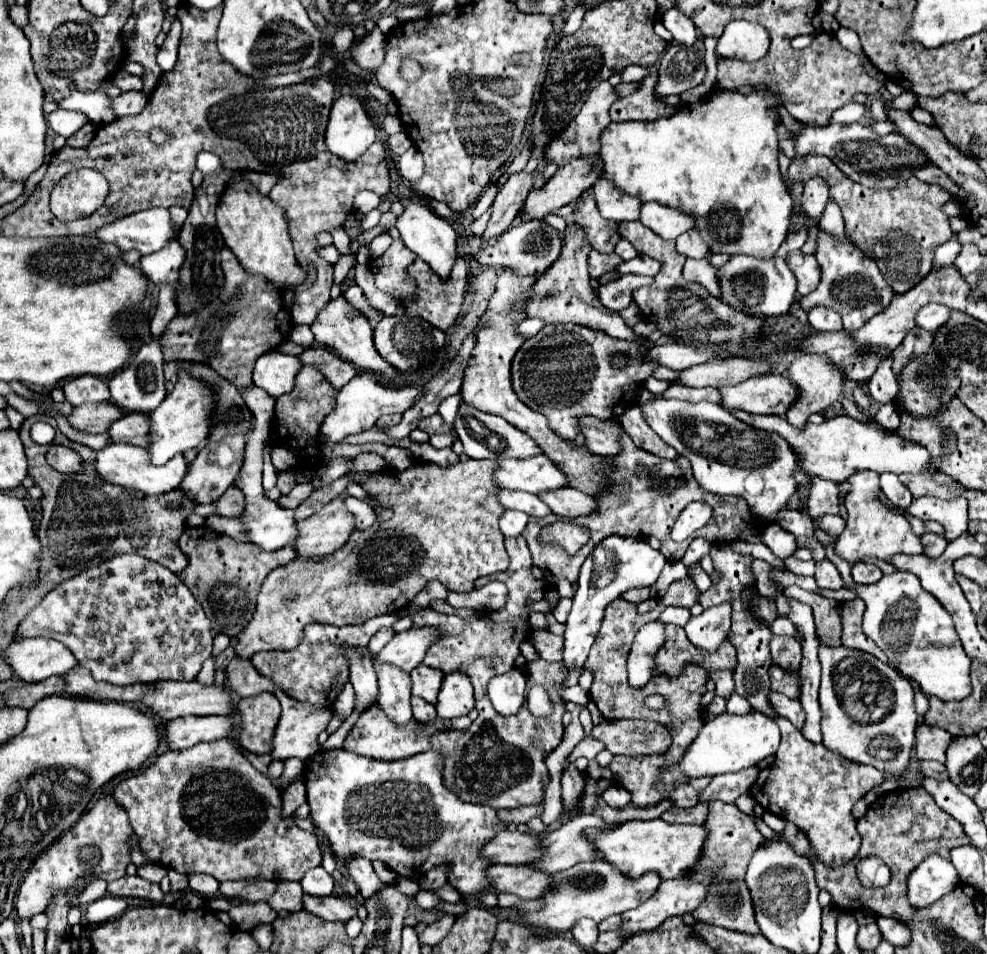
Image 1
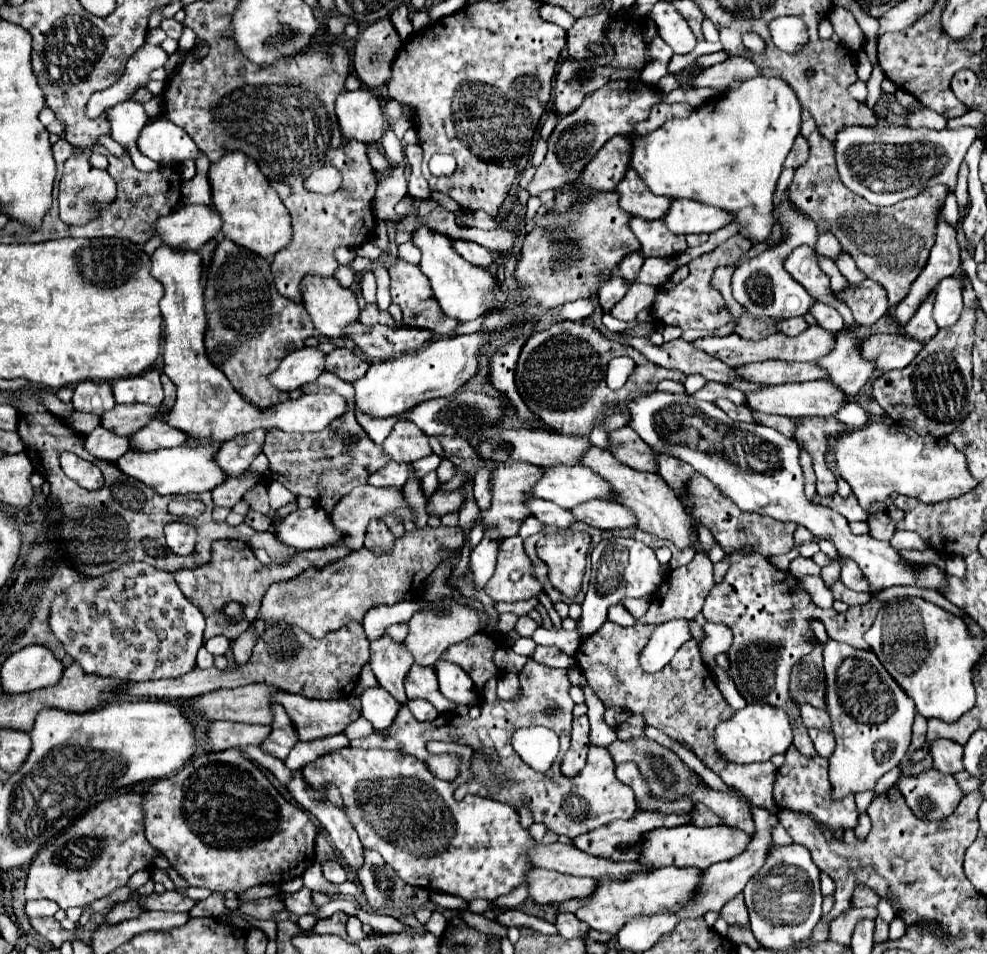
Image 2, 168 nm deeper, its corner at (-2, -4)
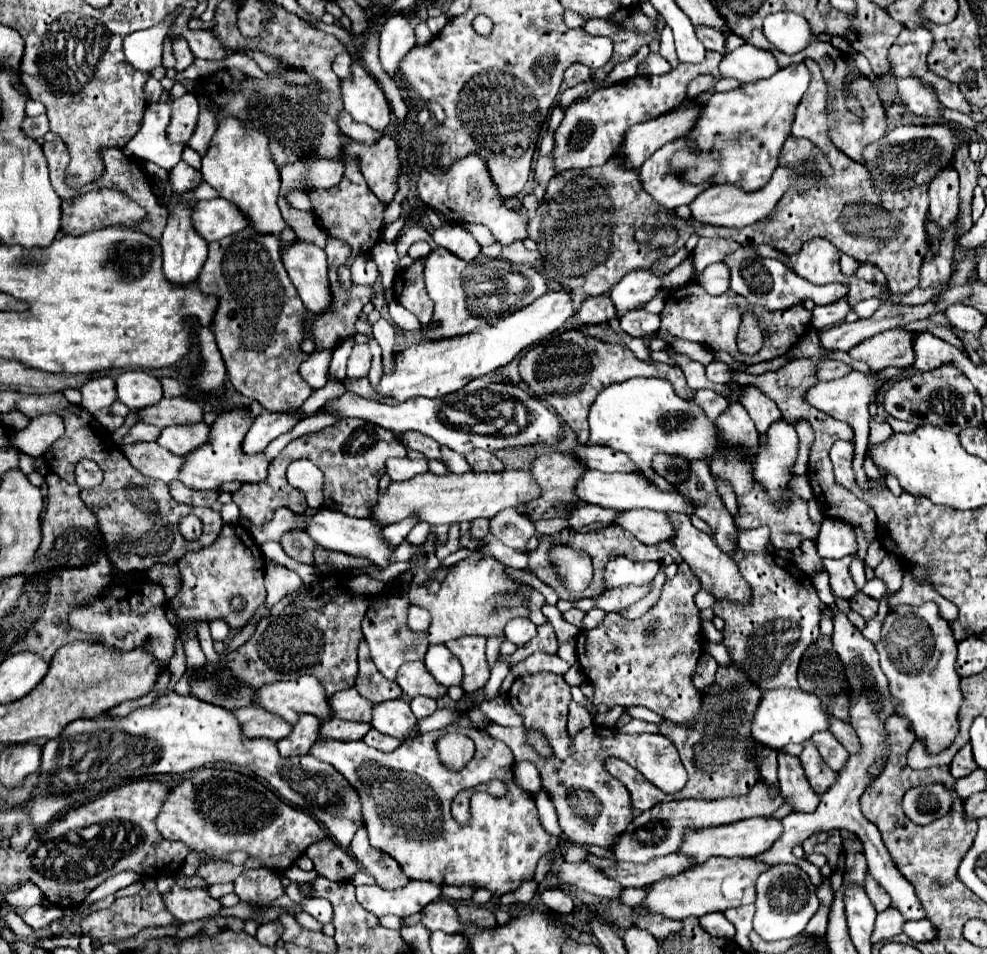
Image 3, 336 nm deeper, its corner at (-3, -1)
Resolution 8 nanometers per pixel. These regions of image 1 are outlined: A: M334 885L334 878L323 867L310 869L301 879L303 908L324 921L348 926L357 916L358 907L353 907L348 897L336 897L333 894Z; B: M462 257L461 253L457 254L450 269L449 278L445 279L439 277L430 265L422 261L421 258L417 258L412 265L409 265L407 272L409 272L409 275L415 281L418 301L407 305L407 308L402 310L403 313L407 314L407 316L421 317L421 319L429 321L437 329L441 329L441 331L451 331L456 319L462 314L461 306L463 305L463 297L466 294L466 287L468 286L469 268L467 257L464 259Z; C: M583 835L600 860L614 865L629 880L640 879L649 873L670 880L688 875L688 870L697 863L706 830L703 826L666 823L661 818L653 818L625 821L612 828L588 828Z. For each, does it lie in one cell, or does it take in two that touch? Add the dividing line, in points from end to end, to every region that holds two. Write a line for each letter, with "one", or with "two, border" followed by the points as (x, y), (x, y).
A: two, border (304, 894), (312, 896), (332, 894)
B: one
C: one

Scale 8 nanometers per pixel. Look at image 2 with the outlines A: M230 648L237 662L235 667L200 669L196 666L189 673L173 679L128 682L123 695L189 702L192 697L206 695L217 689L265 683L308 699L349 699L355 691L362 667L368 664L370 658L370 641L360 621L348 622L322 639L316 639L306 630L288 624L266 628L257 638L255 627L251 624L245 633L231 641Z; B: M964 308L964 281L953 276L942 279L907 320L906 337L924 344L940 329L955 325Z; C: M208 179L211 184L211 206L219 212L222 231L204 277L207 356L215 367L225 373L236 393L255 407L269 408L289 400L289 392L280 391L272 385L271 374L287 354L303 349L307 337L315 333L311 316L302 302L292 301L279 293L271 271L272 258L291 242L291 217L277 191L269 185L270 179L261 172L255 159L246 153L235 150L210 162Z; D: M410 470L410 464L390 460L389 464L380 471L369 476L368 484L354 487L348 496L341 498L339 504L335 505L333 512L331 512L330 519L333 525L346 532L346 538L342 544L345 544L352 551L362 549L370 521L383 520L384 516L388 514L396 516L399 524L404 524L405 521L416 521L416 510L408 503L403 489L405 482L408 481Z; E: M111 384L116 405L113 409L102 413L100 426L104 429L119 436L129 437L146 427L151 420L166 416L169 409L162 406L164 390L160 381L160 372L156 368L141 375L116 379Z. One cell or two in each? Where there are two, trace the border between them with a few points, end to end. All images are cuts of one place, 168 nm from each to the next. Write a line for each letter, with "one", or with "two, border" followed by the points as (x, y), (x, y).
A: two, border (258, 638), (252, 647), (248, 659), (244, 663), (237, 664)
B: two, border (936, 288), (932, 317), (940, 328)
C: two, border (221, 238), (228, 238), (237, 244), (243, 245), (263, 255), (270, 261)
D: two, border (368, 484), (385, 486), (402, 487)
E: two, border (116, 404), (142, 402), (161, 406)

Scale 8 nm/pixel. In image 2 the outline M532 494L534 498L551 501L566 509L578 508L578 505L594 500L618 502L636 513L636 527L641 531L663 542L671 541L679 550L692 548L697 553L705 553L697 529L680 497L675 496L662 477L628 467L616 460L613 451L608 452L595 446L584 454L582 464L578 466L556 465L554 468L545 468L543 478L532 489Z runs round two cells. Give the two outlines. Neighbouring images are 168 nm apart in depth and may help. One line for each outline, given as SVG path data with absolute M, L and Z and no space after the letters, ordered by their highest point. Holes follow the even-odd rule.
M596 446L584 454L582 466L591 468L610 481L620 496L618 503L636 513L636 527L641 531L646 531L663 542L671 541L679 550L692 548L697 553L705 553L697 529L686 513L680 497L675 496L675 492L668 488L659 474L637 471L616 460L613 451L608 452Z
M556 465L545 468L543 478L532 489L534 498L551 501L566 509L578 508L588 501L618 502L614 486L589 467Z

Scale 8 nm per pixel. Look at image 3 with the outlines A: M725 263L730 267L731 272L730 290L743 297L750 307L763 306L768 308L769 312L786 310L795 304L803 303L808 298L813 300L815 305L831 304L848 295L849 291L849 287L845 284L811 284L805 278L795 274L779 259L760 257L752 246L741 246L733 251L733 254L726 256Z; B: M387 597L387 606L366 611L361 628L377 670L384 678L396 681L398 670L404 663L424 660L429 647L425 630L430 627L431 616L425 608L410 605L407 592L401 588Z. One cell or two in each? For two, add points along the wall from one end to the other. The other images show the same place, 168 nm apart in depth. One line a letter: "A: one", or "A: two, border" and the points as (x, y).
A: one
B: two, border (410, 605), (406, 612), (407, 626), (413, 631), (424, 632)

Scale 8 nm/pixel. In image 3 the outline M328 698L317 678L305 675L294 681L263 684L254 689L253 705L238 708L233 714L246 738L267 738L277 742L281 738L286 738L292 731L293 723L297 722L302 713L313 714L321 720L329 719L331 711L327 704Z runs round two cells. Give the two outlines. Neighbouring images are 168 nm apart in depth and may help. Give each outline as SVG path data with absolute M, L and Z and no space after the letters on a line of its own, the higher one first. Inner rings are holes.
M305 675L298 680L275 681L254 689L253 705L293 725L302 713L329 719L328 698L317 678Z
M254 705L238 708L233 714L246 738L267 738L277 742L292 731L292 725Z

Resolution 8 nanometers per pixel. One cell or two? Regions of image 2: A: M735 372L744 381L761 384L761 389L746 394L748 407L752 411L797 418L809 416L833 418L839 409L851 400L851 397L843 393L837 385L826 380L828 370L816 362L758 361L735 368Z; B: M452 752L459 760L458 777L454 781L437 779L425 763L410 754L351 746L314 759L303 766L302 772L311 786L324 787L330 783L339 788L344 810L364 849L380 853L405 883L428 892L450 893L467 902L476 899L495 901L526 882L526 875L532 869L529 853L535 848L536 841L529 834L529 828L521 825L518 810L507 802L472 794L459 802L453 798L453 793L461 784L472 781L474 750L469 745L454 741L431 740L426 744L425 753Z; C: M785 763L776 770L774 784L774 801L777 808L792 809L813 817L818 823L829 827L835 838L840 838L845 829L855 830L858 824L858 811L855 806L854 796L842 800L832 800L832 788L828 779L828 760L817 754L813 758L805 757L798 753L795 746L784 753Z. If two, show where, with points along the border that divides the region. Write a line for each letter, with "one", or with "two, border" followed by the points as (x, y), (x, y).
A: two, border (825, 380), (784, 382), (761, 386)
B: one
C: one

